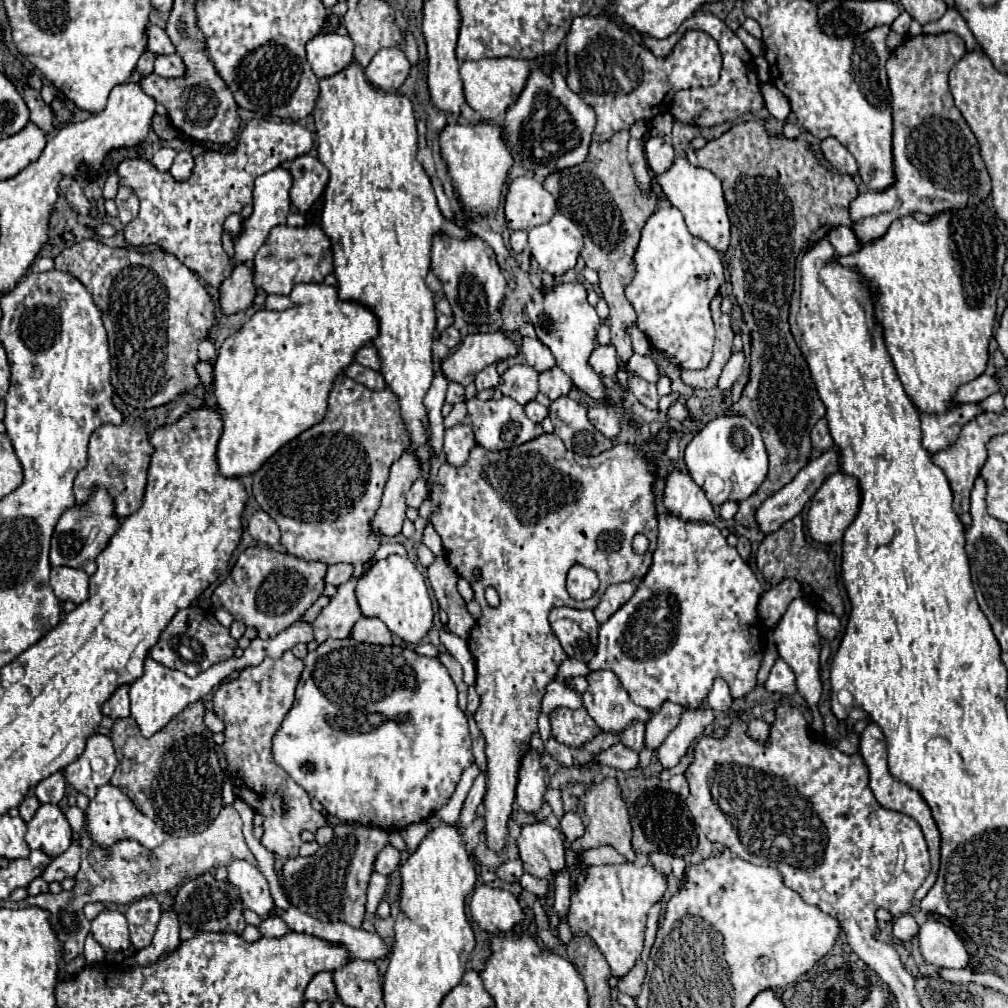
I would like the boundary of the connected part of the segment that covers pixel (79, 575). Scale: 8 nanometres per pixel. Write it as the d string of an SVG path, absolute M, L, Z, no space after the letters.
M58 566L50 572L50 586L58 600L72 600L76 604L88 598L88 574L80 568Z

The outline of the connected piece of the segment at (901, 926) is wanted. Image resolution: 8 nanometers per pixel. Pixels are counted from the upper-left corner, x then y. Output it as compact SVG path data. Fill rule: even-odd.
M904 914L904 916L898 916L896 922L894 922L894 936L902 942L910 942L914 936L918 934L918 924L914 922L912 916Z

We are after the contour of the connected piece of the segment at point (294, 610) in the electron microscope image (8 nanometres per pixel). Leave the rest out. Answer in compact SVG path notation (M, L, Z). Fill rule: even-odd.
M262 546L246 548L238 556L230 576L214 590L212 604L224 606L234 616L234 620L256 628L258 638L274 638L278 632L298 622L304 612L320 598L324 590L324 574L326 564L322 562L300 560Z

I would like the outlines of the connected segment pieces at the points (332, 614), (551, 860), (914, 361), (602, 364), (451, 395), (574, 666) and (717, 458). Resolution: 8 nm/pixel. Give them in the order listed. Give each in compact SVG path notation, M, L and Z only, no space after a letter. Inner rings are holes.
M350 578L346 584L338 588L330 604L322 608L318 618L312 622L314 642L322 644L328 638L348 638L350 636L352 626L362 618L360 606L354 596L354 586L356 586L356 580Z
M546 822L524 824L518 838L518 850L524 870L532 876L552 882L564 868L564 834Z
M966 206L966 208L954 208L954 210L946 210L940 212L936 216L930 218L930 222L918 222L914 216L902 216L898 220L894 220L888 228L888 232L866 244L862 248L862 252L854 252L854 256L834 256L834 262L846 266L846 268L856 268L862 274L862 282L868 286L868 292L872 294L872 302L874 302L874 314L884 330L884 342L888 348L888 354L896 366L896 372L900 376L900 382L906 390L906 394L912 398L912 402L922 410L922 412L946 412L952 408L950 398L952 394L958 390L958 386L978 378L984 370L986 370L986 362L988 362L988 342L992 338L992 326L994 326L994 316L996 316L996 296L1000 290L1000 282L1004 278L1002 266L1006 262L1006 240L1004 234L998 226L998 218L988 212L986 208L980 206Z
M596 346L590 356L590 366L602 378L614 378L616 374L616 350L614 346Z
M448 382L448 392L446 392L446 402L448 404L456 404L464 400L464 386L456 384L456 382Z
M566 658L562 664L560 664L560 668L558 668L558 672L556 672L556 680L558 682L562 682L562 680L566 680L566 678L572 678L572 676L588 676L588 668L586 668L586 664L584 662L580 662L580 660L570 660L570 658Z
M722 416L716 420L710 420L702 430L698 430L692 438L692 442L686 446L684 452L686 468L692 476L692 480L698 486L704 486L708 476L718 476L724 482L724 488L720 494L708 494L708 500L714 506L724 504L726 500L740 502L754 494L758 486L764 482L768 474L768 454L762 442L760 428L752 424L746 416Z

